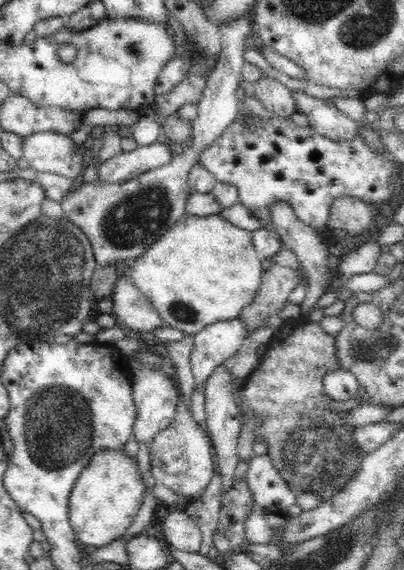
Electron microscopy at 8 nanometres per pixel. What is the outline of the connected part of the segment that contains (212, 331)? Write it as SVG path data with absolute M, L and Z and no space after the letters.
M234 318L224 321L217 321L206 325L201 331L198 331L194 336L194 345L190 355L191 370L193 371L195 379L195 387L191 397L191 414L192 419L209 437L209 429L206 423L205 410L205 384L210 373L214 371L216 365L223 363L228 357L232 357L238 353L238 349L244 345L247 339L247 331L245 331L244 322L240 318Z

